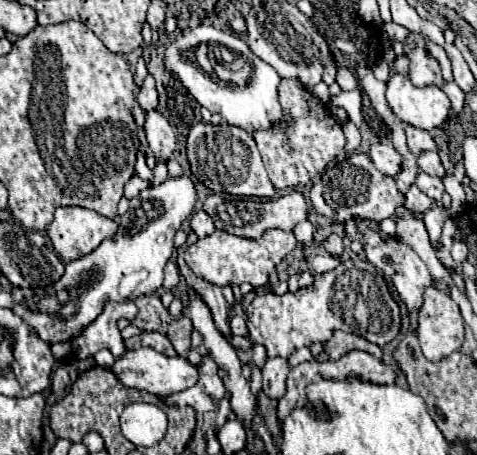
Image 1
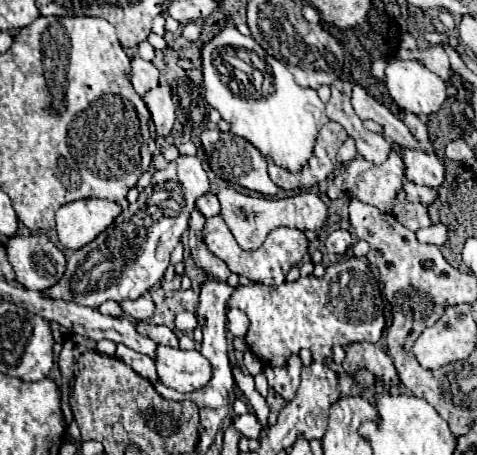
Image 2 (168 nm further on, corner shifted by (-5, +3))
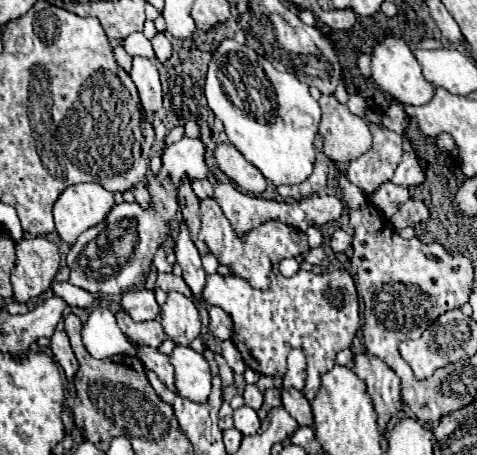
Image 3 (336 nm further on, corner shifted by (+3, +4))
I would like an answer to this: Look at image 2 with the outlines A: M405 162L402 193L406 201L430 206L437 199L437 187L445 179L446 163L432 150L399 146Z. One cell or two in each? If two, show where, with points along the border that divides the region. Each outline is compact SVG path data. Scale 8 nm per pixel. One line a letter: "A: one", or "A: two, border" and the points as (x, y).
A: two, border (405, 180), (431, 186), (435, 190)

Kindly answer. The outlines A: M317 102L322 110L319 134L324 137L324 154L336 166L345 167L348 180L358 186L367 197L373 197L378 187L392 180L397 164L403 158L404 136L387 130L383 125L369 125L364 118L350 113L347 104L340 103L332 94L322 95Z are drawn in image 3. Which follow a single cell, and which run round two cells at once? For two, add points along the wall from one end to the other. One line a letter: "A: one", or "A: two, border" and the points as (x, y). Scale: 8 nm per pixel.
A: two, border (369, 125), (372, 136), (371, 146), (344, 166)

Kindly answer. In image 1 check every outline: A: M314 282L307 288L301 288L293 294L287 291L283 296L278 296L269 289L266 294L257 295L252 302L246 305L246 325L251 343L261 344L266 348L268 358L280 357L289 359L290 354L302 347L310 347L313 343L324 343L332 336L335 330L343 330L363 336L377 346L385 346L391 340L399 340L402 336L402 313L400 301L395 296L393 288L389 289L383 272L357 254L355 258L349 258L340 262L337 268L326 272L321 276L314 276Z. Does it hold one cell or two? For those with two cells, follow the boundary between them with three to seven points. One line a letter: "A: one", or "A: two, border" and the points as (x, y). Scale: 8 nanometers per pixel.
A: one

